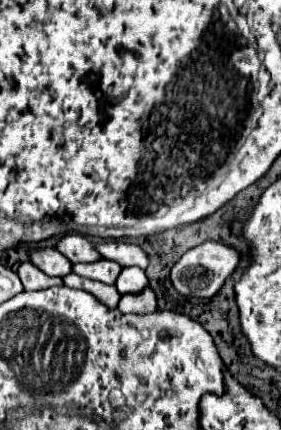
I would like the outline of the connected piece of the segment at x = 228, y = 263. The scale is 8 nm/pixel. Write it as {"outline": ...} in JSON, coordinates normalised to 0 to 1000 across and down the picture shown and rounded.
{"outline":[[[730,560],[687,579],[673,579],[616,621],[609,621],[609,658],[644,686],[687,686],[687,691],[758,691],[801,649],[829,635],[829,626],[851,612],[851,588],[794,565]]]}

